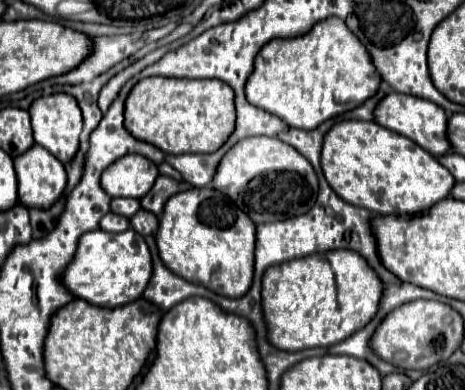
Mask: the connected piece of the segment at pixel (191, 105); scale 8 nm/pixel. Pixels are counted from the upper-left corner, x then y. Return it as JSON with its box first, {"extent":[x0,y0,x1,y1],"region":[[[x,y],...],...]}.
{"extent":[123,79,235,153],"region":[[[141,79],[127,95],[123,125],[135,139],[151,143],[163,153],[213,153],[235,127],[233,97],[233,89],[219,79]]]}

